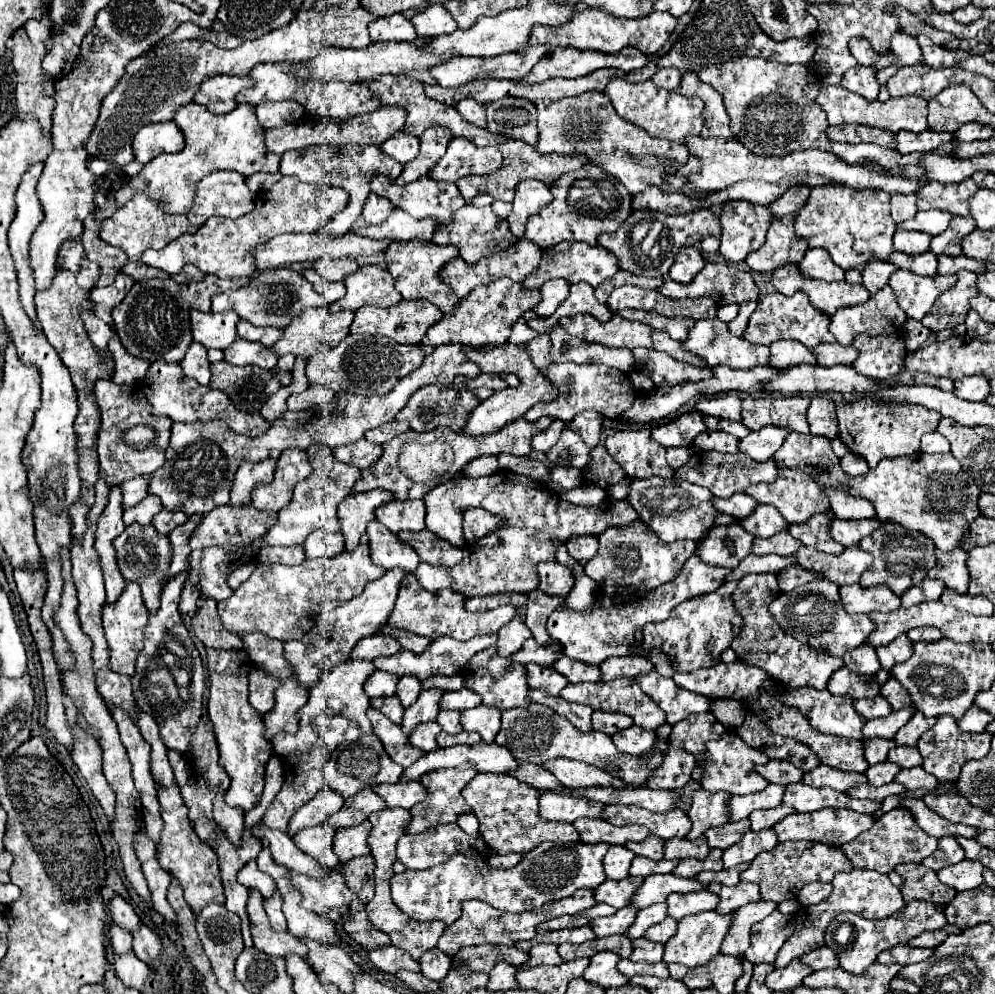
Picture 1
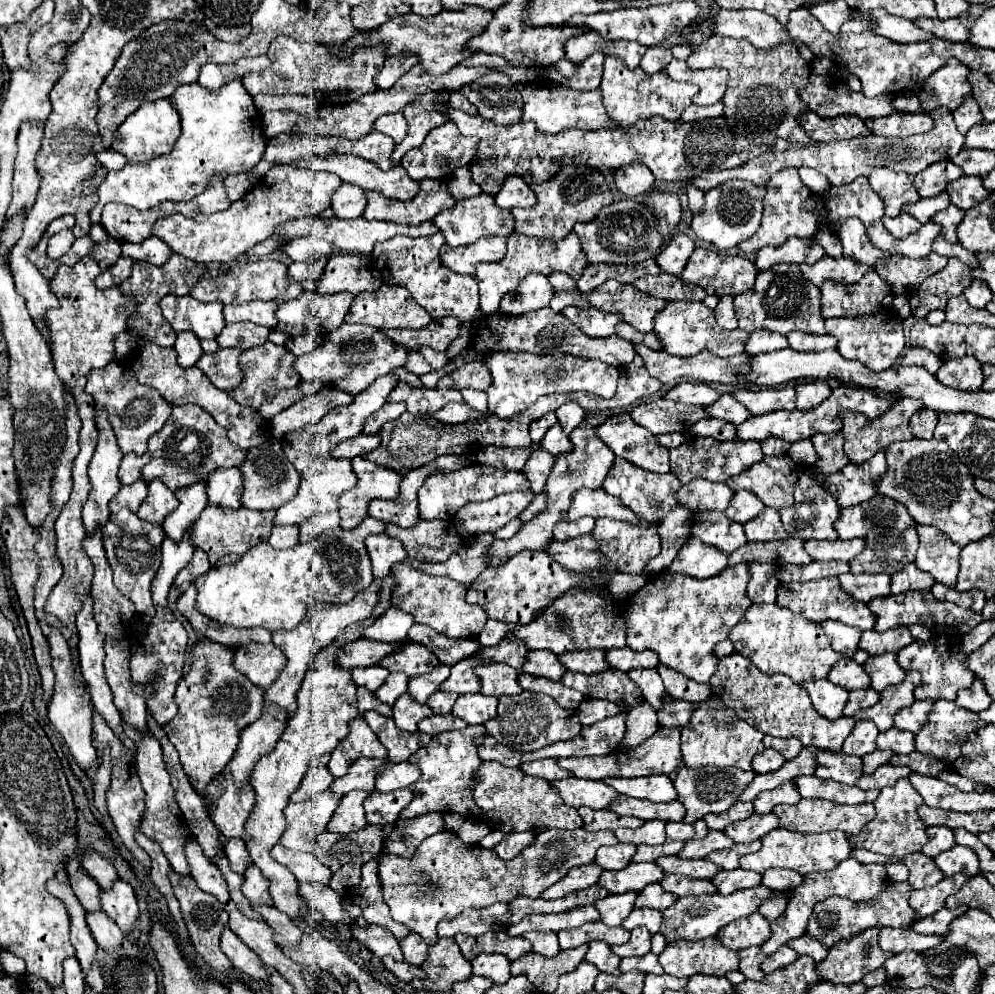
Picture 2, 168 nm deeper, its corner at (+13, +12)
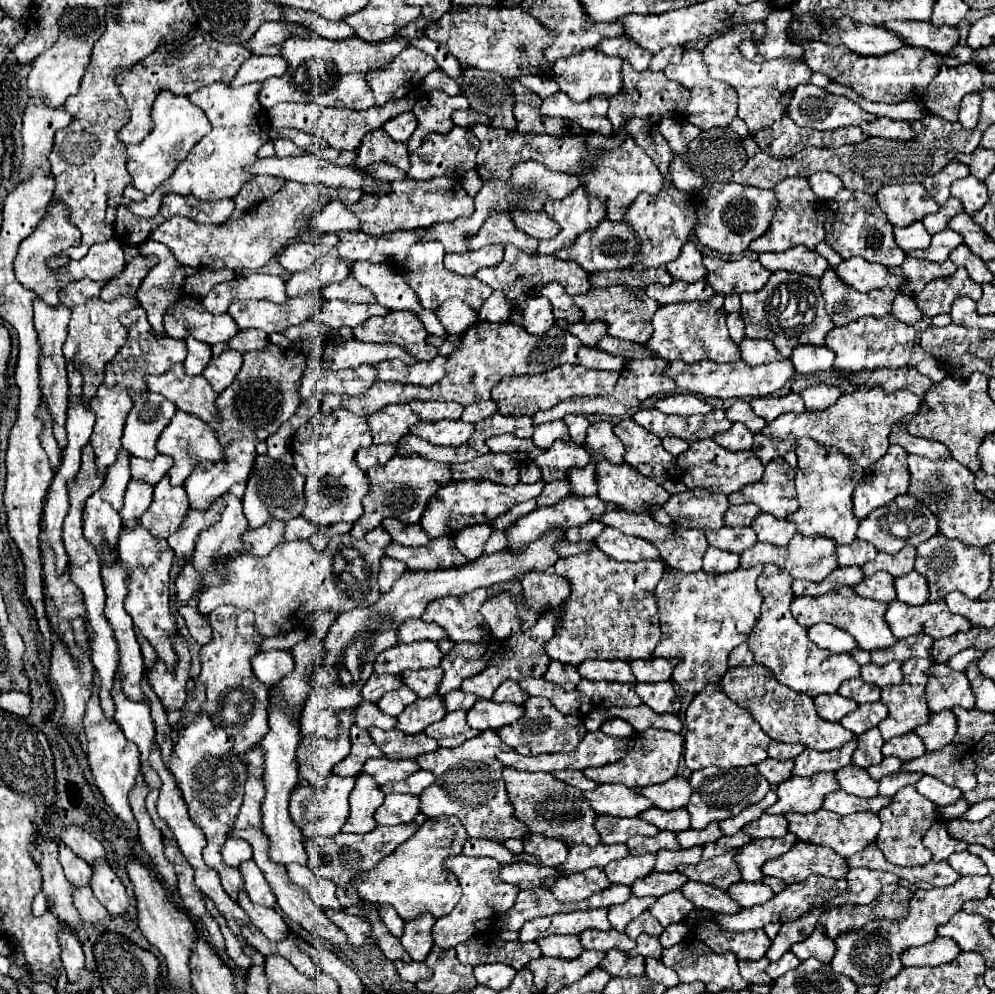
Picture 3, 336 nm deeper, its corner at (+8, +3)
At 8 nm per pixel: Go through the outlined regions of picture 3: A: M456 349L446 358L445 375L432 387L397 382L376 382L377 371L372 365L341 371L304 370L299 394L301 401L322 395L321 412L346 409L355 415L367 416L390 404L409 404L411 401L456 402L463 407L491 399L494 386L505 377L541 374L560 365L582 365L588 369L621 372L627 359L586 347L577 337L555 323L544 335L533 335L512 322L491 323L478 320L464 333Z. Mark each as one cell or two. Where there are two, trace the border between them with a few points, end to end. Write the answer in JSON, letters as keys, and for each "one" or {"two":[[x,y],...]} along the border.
{"A":{"two":[[375,381],[368,390],[361,394],[349,395],[326,392],[322,395]]}}

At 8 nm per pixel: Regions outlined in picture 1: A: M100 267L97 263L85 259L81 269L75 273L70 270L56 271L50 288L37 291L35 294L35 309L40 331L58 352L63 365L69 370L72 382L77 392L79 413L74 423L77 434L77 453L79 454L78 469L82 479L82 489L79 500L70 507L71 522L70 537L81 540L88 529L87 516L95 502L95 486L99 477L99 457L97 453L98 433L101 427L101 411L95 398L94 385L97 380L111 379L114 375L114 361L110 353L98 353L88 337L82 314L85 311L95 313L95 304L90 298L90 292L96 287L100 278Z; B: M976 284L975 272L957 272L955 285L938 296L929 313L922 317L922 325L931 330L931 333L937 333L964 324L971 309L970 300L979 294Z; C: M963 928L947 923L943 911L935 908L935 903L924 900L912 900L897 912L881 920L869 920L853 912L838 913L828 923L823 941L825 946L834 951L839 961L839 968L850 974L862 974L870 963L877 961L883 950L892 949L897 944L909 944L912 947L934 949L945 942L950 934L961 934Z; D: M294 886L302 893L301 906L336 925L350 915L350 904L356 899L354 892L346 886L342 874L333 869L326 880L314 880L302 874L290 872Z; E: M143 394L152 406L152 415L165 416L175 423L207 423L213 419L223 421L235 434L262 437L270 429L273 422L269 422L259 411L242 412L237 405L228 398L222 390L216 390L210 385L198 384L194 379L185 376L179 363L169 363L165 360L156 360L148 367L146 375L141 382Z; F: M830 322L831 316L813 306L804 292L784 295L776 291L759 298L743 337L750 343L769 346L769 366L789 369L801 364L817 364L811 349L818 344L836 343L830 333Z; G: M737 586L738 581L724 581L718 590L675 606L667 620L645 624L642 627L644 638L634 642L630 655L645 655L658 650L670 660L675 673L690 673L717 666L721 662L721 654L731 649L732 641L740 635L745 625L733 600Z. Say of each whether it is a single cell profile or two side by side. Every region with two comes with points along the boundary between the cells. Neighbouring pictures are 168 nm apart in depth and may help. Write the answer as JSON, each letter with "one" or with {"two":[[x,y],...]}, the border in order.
{"A":"one","B":"one","C":{"two":[[947,924],[937,929],[922,932],[907,943]]},"D":"one","E":"one","F":{"two":[[768,345],[776,340],[786,338],[797,340],[810,349]]},"G":"one"}

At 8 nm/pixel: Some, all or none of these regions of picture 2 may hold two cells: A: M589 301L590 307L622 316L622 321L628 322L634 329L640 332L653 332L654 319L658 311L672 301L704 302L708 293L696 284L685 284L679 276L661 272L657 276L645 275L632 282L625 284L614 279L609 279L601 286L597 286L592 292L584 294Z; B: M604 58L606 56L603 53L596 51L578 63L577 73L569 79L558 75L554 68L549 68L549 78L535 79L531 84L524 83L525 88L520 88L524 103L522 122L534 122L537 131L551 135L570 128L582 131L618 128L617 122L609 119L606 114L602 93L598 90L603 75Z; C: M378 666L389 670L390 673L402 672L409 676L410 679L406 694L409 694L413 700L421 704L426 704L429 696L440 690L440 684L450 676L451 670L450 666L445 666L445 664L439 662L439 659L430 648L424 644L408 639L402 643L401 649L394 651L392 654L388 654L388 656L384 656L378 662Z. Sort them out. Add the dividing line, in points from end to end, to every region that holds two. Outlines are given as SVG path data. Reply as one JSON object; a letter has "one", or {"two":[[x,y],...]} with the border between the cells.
{"A":{"two":[[631,284],[652,297],[664,299],[668,302]]},"B":{"two":[[549,77],[552,81],[570,88],[597,89]]},"C":{"two":[[439,662],[428,672],[413,676],[410,679]]}}

